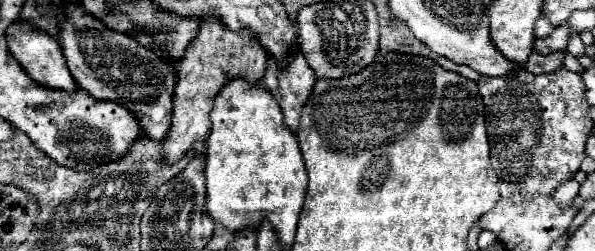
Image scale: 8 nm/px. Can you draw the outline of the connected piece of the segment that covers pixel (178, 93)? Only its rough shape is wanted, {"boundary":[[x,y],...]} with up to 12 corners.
{"boundary":[[214,16],[176,64],[174,112],[162,140],[178,162],[210,132],[216,94],[260,82],[266,52]]}

